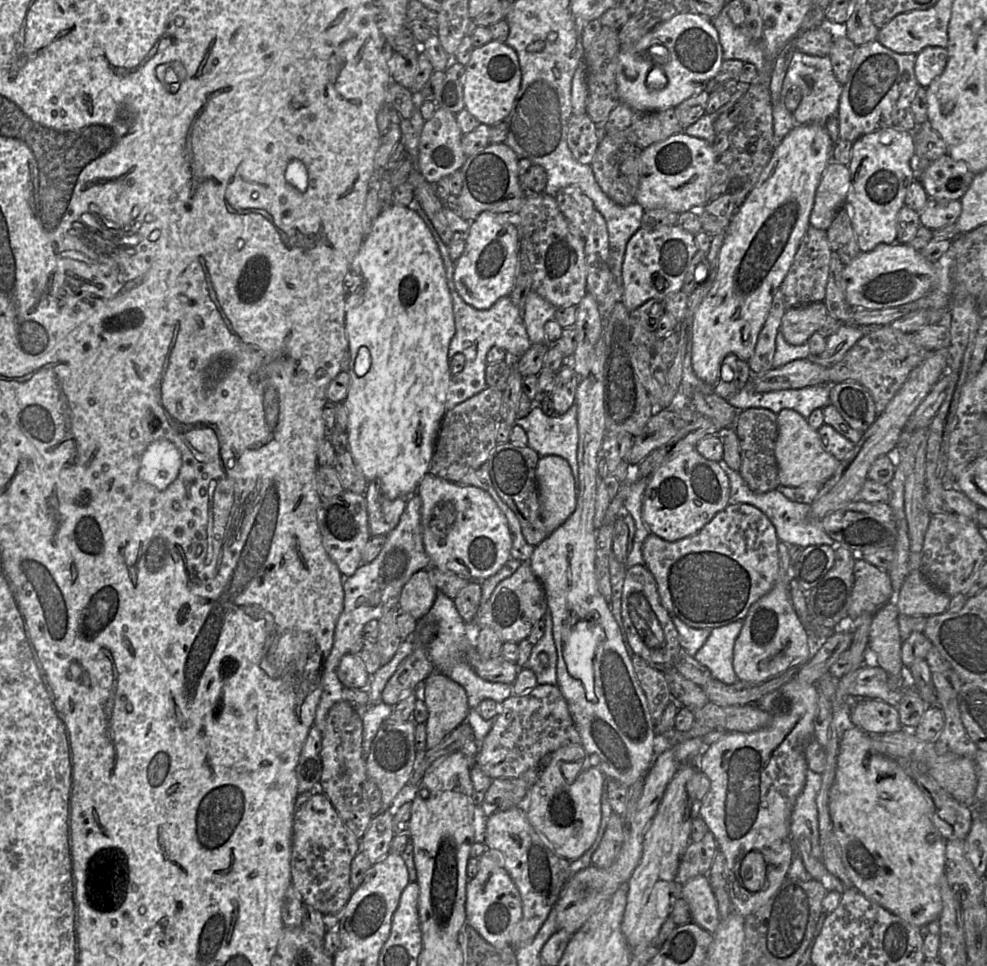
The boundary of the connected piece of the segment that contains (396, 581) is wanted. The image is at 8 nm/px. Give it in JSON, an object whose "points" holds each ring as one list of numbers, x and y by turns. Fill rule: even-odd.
{"points":[[418,493,407,500,398,525,386,535,386,541,378,556,369,563,362,563,356,572,344,577,344,606,337,620,334,642,324,669,323,692,316,710,314,725,322,732,330,708,338,701,347,700,345,686,339,680,337,668,341,658,351,652,353,645,363,637,363,628,367,622,380,619,388,600,400,597,402,588,417,571,432,565,427,555,422,532,422,500]]}

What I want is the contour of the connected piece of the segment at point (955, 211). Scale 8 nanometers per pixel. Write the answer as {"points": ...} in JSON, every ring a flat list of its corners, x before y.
{"points":[[929,198,920,212,920,222,933,230,956,223,962,211,960,200]]}

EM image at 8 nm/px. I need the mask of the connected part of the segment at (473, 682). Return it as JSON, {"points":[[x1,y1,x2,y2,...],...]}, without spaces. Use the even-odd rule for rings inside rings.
{"points":[[438,591,428,613,418,620,417,629,420,629,428,623,436,623,437,626,437,634,428,644,429,657,437,671,442,672,465,689,470,709,478,708,479,704,485,699,492,699,496,703,502,704,513,694,512,685,486,681,479,677,464,661,463,652,467,646,473,644,473,637,478,627,473,624,467,624,463,620,457,611,453,599,449,598,443,592]]}

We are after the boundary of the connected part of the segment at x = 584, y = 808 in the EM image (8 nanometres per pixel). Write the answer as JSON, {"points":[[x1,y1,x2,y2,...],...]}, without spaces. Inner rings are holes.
{"points":[[582,744,561,747,552,753,550,764,542,770,529,790,523,808,530,824,559,856,573,861,581,857,594,843,601,823,601,794,605,776,593,767],[582,760,581,772,575,778,566,778,563,764]]}

